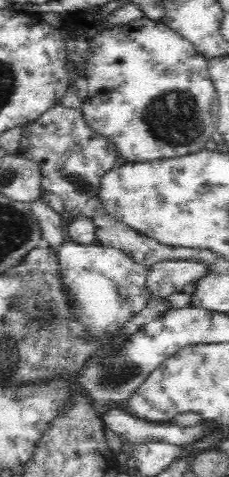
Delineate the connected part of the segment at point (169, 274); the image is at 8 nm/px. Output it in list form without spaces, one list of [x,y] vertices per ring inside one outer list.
[[[162,261],[147,267],[146,288],[154,298],[182,292],[182,288],[204,276],[206,267],[201,262]]]

